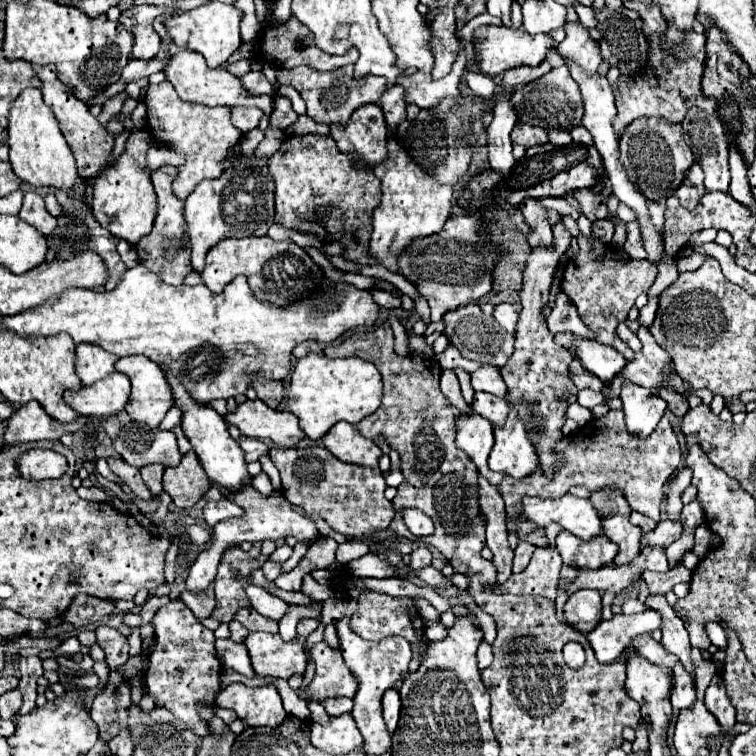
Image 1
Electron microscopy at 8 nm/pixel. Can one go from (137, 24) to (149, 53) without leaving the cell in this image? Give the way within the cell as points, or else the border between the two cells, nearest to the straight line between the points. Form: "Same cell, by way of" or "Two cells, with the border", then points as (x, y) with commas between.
Same cell, by way of (143, 39)

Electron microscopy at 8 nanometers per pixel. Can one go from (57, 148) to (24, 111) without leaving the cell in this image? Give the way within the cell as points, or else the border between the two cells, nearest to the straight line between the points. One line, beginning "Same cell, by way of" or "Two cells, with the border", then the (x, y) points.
Same cell, by way of (53, 139)

